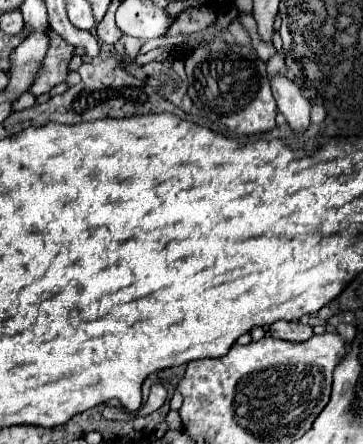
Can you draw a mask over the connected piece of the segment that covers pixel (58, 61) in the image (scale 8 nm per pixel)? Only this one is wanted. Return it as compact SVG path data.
M51 31L49 35L51 35L51 47L45 57L45 65L43 65L41 73L37 75L37 81L29 89L35 97L39 97L41 93L49 93L55 85L59 85L67 79L67 73L69 73L67 65L75 51L71 45L65 45L65 41L61 41L57 37L57 33Z

